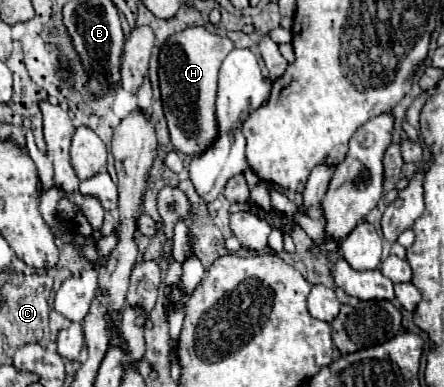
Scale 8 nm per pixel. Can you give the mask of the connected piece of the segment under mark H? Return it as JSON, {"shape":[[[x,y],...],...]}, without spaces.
{"shape":[[[186,28],[162,46],[160,52],[160,90],[164,112],[170,128],[172,144],[178,152],[198,156],[202,154],[212,140],[216,138],[216,116],[214,116],[214,102],[216,102],[216,78],[222,60],[234,44],[228,38],[214,36],[206,32],[206,28]]]}

